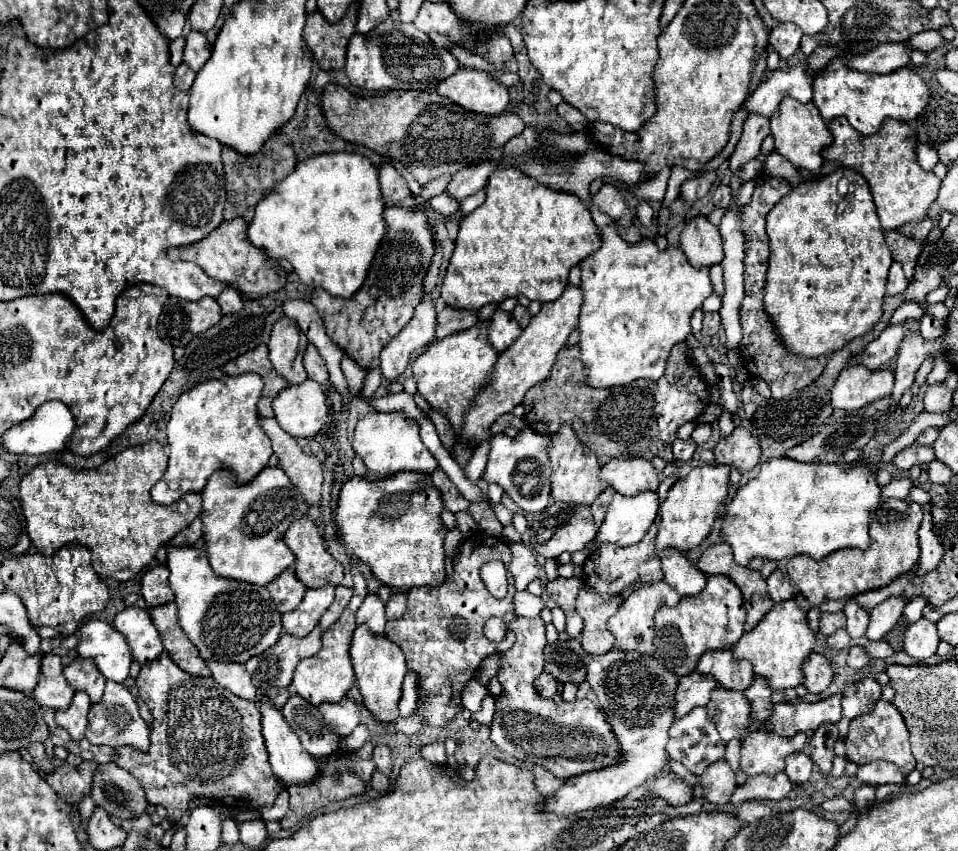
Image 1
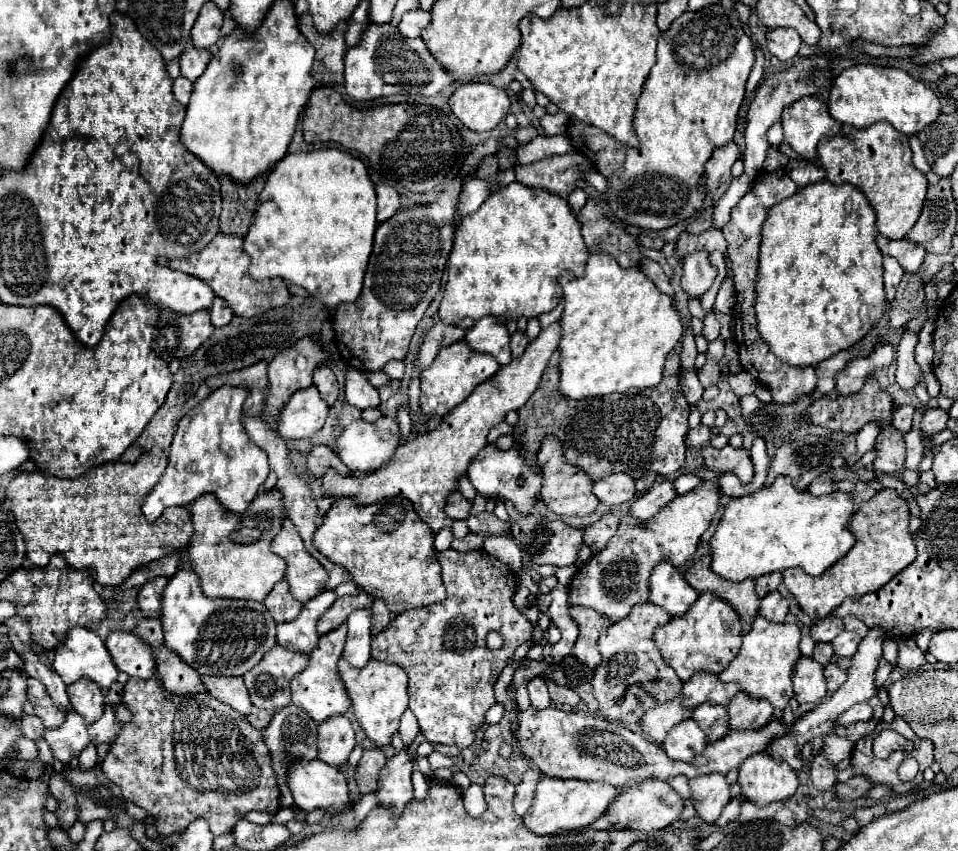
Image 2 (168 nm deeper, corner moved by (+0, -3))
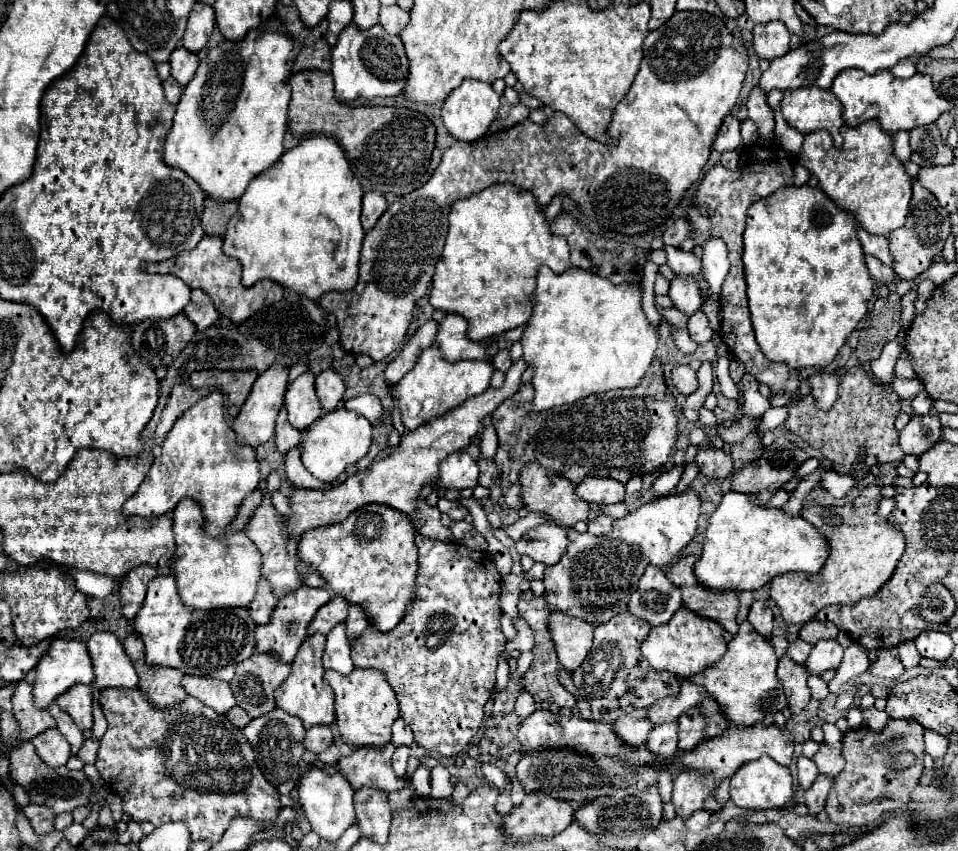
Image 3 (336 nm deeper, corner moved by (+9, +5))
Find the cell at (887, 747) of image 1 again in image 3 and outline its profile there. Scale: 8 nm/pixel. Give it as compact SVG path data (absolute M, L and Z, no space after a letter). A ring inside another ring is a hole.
M890 719L882 731L872 731L868 727L848 731L842 743L844 743L842 751L844 751L846 767L836 777L836 787L832 787L832 795L828 795L828 803L826 803L828 817L840 827L864 827L876 821L884 811L894 811L894 809L904 807L904 803L910 799L912 789L918 785L922 763L898 771L892 767L892 759L902 751L910 751L918 759L924 757L926 753L924 751L924 729L920 727L920 723L912 719ZM896 735L900 735L902 739L890 753L880 755L874 751L874 743L886 741ZM858 761L860 761L860 769L858 769Z

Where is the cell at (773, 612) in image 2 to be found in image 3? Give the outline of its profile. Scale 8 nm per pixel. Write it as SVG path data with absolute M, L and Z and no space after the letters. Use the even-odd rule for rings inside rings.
M754 601L748 613L748 621L754 625L754 629L764 635L770 637L772 631L772 623L774 623L774 613L768 601Z

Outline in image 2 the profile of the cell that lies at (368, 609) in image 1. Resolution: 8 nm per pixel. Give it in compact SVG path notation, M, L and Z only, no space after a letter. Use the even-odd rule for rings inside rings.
M357 609L347 619L347 641L343 649L343 659L349 661L351 667L365 667L371 659L371 611Z

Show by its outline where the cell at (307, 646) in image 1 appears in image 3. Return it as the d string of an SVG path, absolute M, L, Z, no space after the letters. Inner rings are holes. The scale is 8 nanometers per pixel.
M254 651L252 657L236 667L236 675L230 681L238 705L250 717L260 717L272 711L276 707L274 691L290 675L290 669L292 665L282 661L278 655Z

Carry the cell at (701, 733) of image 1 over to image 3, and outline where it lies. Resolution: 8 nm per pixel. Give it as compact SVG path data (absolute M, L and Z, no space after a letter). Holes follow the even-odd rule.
M678 721L656 725L646 741L648 749L662 757L672 757L678 751L678 725Z

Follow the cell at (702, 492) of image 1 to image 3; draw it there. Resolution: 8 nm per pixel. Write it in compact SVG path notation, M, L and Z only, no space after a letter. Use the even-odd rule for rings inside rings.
M686 489L684 493L658 497L630 511L626 517L614 521L610 533L600 537L592 533L578 533L570 527L566 555L560 563L546 567L544 571L548 607L594 625L606 623L612 615L624 611L628 597L636 591L636 583L640 581L646 565L662 567L670 563L696 535L700 505L700 495Z

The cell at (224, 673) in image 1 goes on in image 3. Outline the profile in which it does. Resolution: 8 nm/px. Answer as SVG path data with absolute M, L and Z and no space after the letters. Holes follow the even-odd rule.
M184 675L182 679L188 695L200 699L204 705L212 707L218 713L228 713L236 705L236 697L230 689L230 683L214 677L194 677Z

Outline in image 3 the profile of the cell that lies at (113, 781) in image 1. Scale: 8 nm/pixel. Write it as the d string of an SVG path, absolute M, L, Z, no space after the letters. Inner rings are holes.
M30 741L22 743L20 747L14 747L10 753L10 777L20 783L26 793L30 795L30 803L48 805L54 809L54 813L74 811L76 807L88 805L94 793L94 783L84 775L84 771L72 771L68 767L48 767L38 755Z

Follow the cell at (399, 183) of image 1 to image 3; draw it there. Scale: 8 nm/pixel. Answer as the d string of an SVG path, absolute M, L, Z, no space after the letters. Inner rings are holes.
M366 191L362 199L362 227L364 231L370 231L380 215L386 211L388 203L380 191Z

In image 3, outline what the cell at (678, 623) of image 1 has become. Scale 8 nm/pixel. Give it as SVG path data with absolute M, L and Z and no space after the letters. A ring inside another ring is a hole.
M680 607L668 623L650 629L648 637L642 641L642 655L648 659L648 663L656 671L674 673L680 679L692 677L692 675L704 671L704 667L710 667L712 663L716 663L716 659L720 659L724 655L726 641L724 641L722 633L724 631L722 631L720 623L716 623L712 619L704 619L702 615L696 615L694 611Z

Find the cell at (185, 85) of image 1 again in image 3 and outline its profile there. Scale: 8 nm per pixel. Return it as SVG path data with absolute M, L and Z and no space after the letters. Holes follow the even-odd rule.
M168 77L164 83L164 95L166 95L166 99L170 101L170 103L178 103L180 101L180 95L182 95L182 87L176 83L176 79L174 77Z

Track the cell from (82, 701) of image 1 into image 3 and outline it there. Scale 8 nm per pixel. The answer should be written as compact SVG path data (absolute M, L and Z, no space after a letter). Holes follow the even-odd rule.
M56 727L36 735L32 739L32 745L36 747L36 753L44 759L44 763L48 763L48 767L66 765L68 757L72 755L70 743L66 743L64 735L60 735L60 731Z

